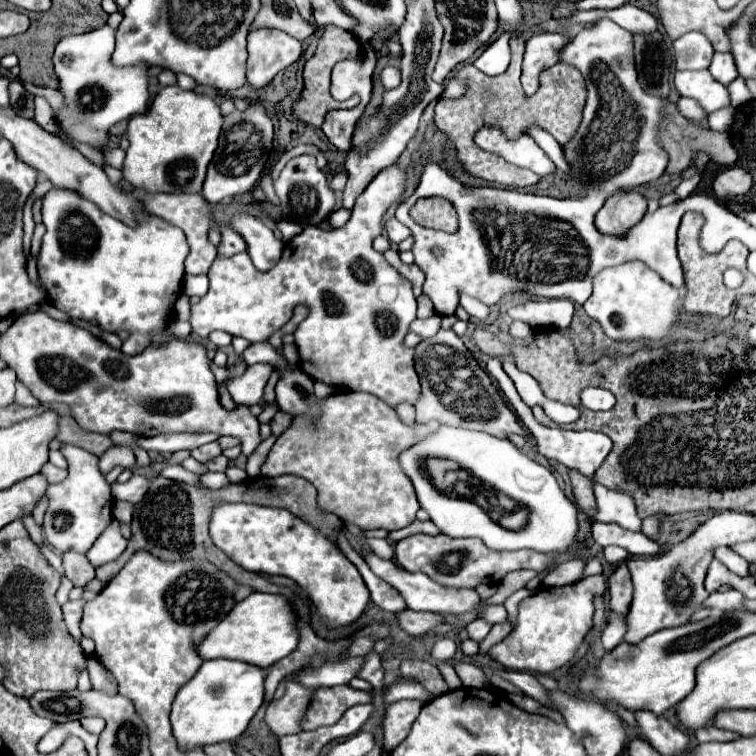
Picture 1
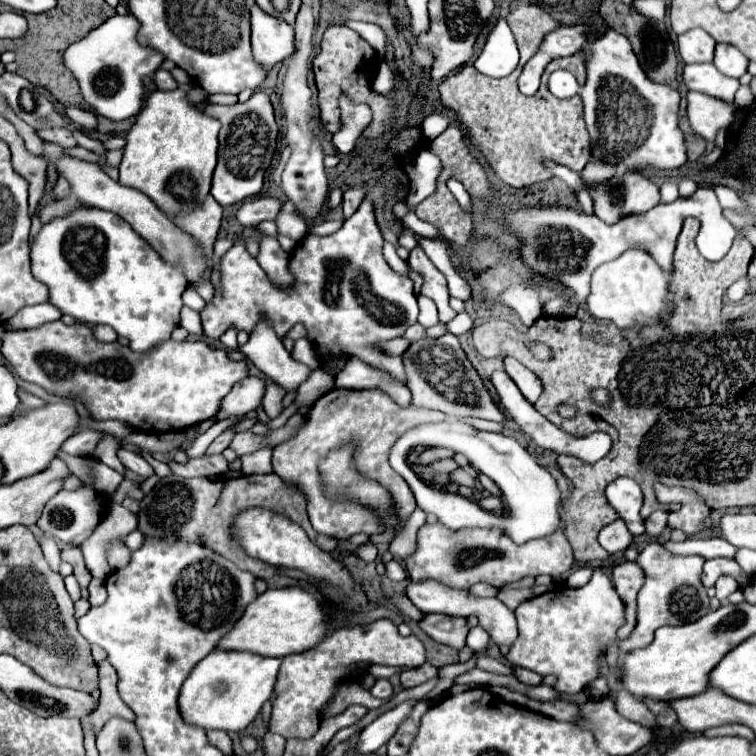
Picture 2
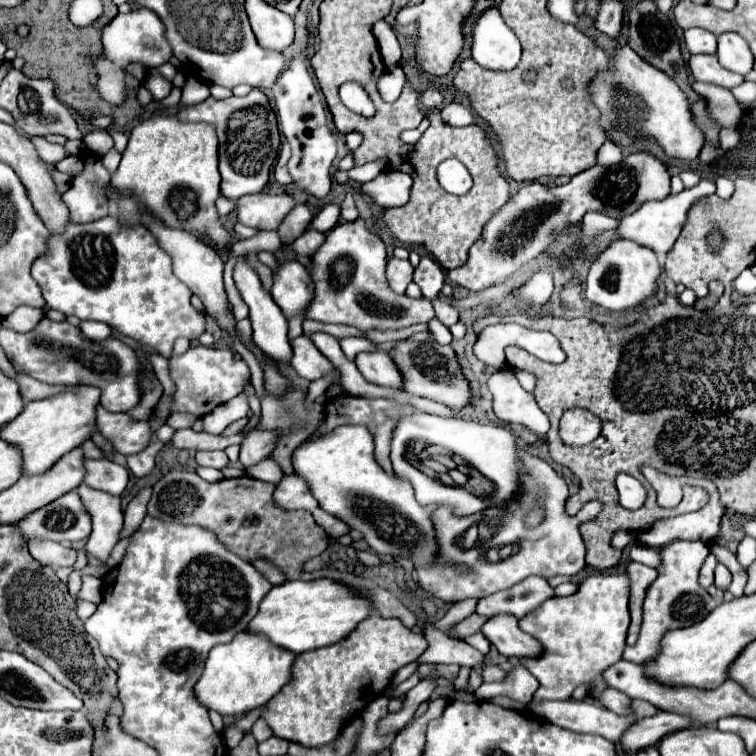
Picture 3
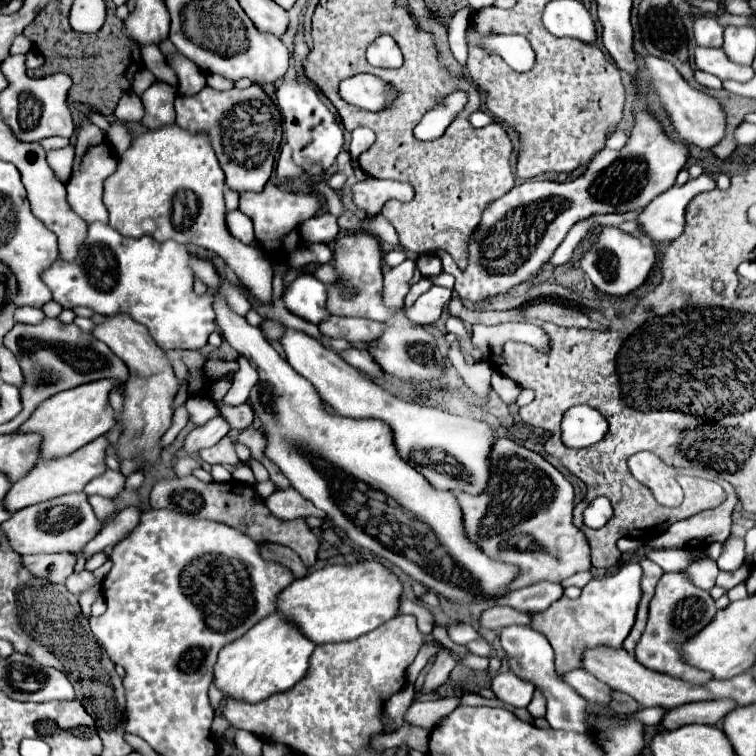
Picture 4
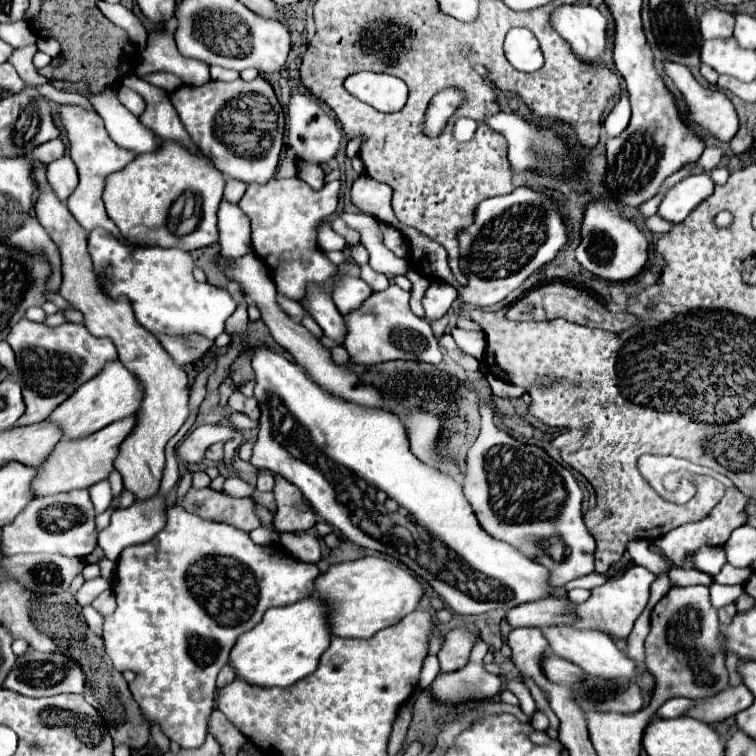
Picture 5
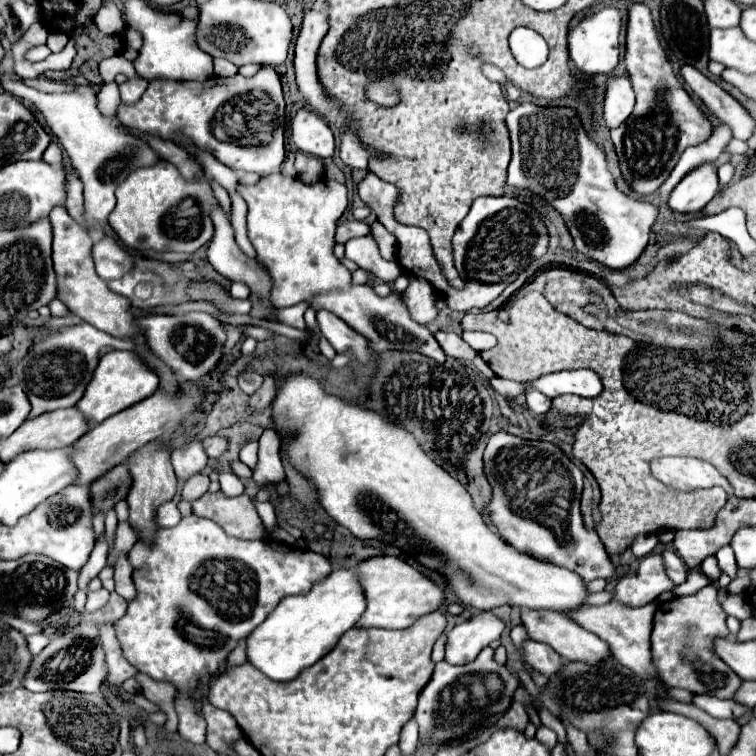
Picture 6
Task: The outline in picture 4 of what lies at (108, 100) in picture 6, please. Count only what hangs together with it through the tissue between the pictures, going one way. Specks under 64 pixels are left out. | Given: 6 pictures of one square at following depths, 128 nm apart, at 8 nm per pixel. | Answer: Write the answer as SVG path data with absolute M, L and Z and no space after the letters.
M114 122L114 124L110 126L110 132L106 134L106 138L108 138L112 150L114 150L118 156L120 156L122 152L126 152L126 148L128 148L128 144L130 144L128 130L126 130L122 124L118 124L118 122Z

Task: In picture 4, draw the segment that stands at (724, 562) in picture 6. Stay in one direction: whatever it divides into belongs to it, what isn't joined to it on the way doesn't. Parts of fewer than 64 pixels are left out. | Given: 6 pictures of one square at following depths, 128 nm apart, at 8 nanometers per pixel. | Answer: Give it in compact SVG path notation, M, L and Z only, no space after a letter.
M648 550L646 558L656 562L664 572L684 570L690 564L690 554L686 550Z

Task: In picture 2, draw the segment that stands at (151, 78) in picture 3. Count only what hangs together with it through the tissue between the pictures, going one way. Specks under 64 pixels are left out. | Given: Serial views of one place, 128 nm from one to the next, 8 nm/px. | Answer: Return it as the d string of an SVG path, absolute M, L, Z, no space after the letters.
M158 70L156 74L154 74L154 82L156 82L156 86L160 88L160 90L174 90L174 88L178 88L178 84L176 84L176 80L170 76L170 72L166 72L166 70Z

